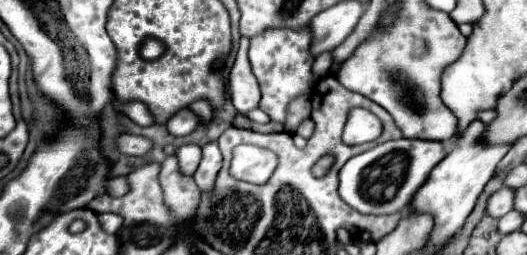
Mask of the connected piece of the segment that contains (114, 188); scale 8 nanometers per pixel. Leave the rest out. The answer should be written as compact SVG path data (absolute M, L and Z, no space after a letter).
M114 177L114 179L108 181L106 189L112 197L120 197L120 195L124 195L126 191L129 191L128 179L126 177Z

